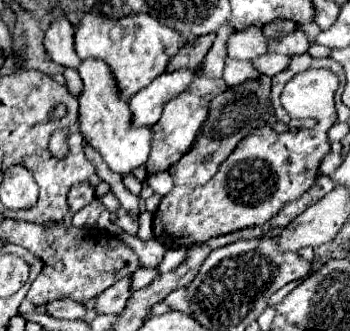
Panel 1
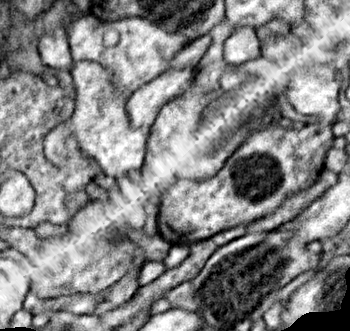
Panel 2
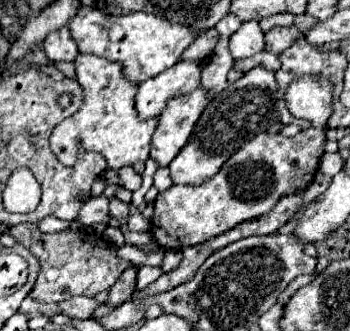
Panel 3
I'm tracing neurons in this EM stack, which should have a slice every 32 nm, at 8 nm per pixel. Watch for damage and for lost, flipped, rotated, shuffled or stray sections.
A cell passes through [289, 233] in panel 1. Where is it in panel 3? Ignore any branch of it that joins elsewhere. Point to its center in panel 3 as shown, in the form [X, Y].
[324, 215]

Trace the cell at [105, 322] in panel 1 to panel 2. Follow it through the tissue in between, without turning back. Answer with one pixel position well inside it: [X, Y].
[112, 319]

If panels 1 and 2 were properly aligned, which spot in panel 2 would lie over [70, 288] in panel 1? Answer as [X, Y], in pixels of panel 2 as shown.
[75, 283]

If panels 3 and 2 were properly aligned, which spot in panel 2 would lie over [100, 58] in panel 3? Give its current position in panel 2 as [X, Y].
[95, 62]

